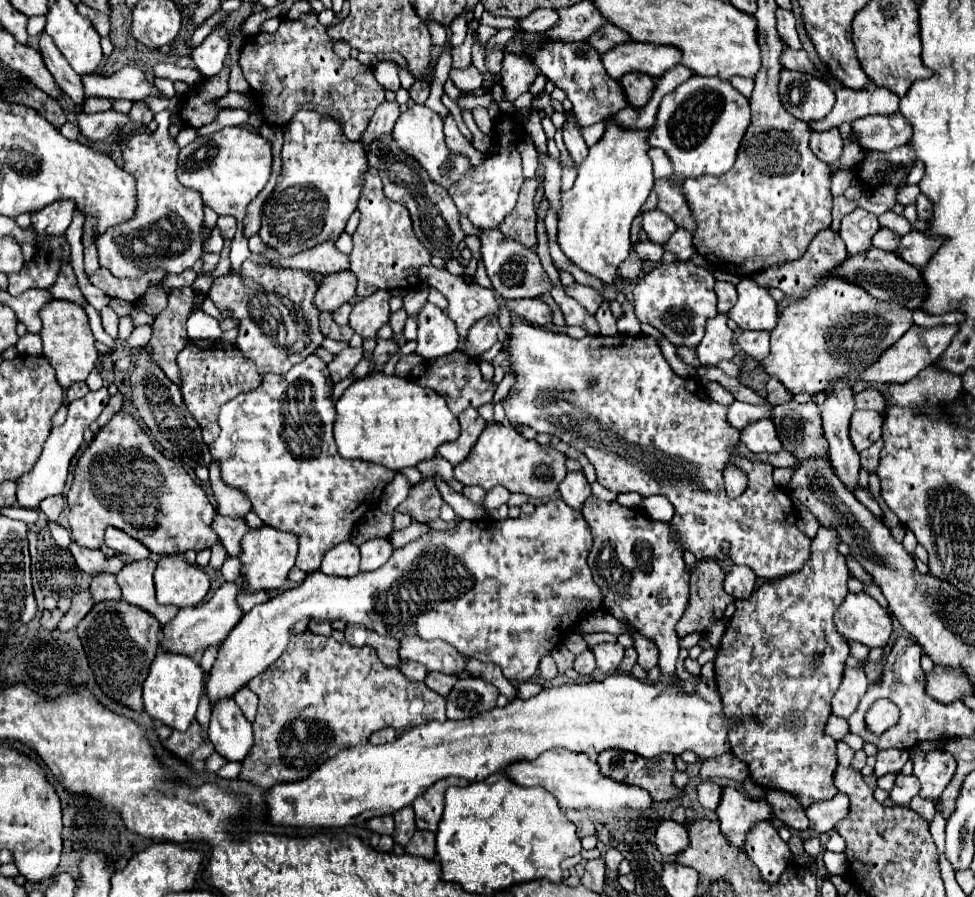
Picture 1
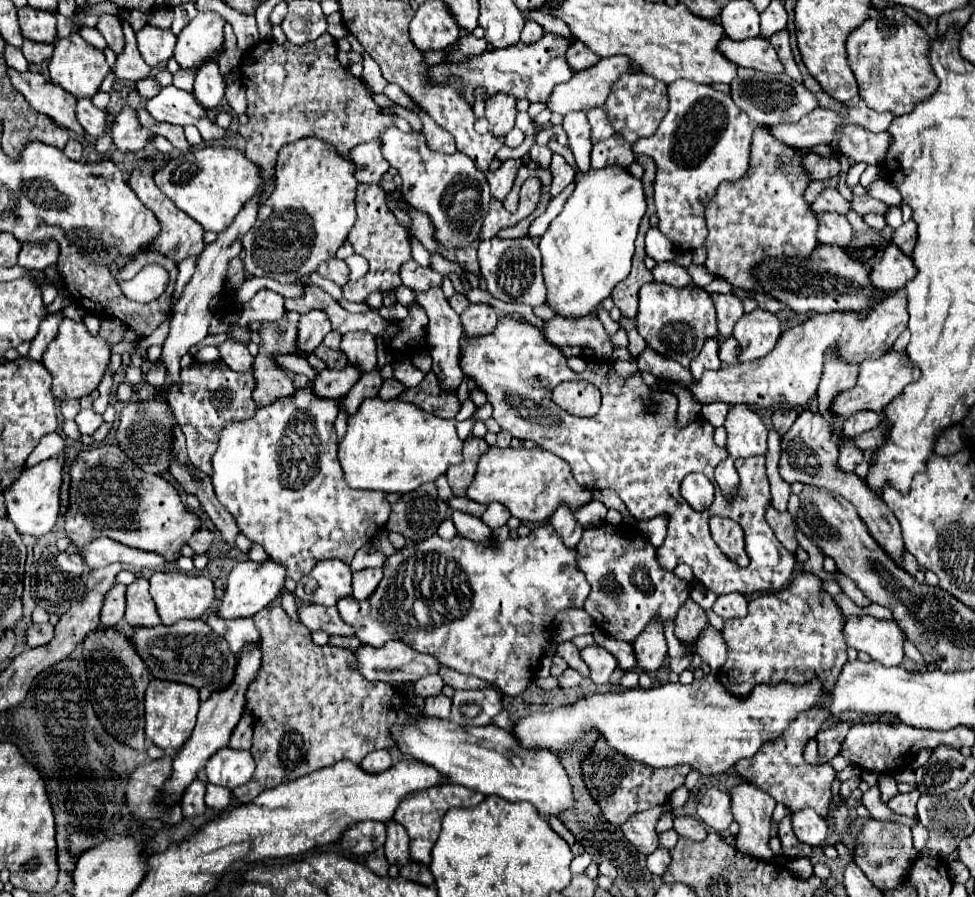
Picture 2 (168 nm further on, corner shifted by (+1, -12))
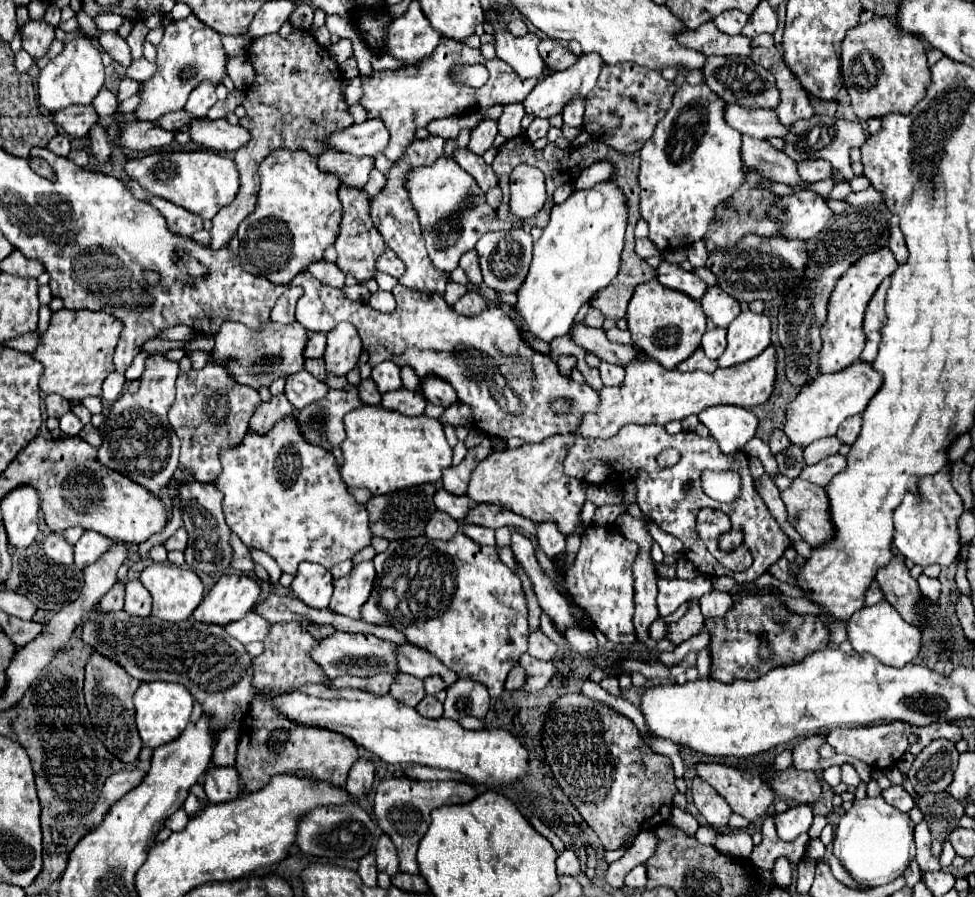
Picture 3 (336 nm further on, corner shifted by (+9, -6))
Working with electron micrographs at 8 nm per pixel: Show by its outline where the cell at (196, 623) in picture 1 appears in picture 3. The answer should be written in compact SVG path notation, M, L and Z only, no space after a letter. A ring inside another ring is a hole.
M253 610L237 620L237 622L231 622L229 626L225 626L225 630L237 638L241 644L249 644L249 642L257 642L257 640L265 640L265 636L269 634L269 622L263 620L261 616L257 616Z

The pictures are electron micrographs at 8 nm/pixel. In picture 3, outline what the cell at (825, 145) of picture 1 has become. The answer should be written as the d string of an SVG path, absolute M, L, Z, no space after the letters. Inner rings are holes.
M803 160L797 164L797 174L801 176L803 182L817 182L817 180L831 178L833 168L825 160Z

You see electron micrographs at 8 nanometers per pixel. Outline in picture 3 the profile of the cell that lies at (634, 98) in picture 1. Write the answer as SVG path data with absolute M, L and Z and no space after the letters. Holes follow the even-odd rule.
M625 62L603 66L597 86L585 98L585 116L583 128L591 138L605 142L617 152L633 154L639 152L641 146L653 136L657 122L665 116L671 106L673 94L677 86L665 80L661 74L653 70L645 70L645 66Z

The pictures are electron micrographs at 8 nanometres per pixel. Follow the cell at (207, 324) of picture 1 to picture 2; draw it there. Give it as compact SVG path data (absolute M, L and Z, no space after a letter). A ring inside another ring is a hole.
M203 346L203 348L197 350L195 360L199 360L199 362L215 362L215 360L219 360L219 348L217 346Z

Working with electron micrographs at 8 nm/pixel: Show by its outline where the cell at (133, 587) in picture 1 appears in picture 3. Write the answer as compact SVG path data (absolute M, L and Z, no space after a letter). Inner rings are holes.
M139 580L127 582L127 596L125 596L125 612L131 616L149 616L151 614L151 602L149 592L141 586Z

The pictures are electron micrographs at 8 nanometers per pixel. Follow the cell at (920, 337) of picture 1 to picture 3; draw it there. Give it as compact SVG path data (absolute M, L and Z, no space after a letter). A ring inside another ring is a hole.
M853 362L853 366L847 366L841 372L833 374L821 374L815 382L805 386L793 402L789 402L785 410L785 422L783 432L787 438L797 446L809 446L813 440L835 436L839 424L855 414L863 414L869 400L877 394L881 388L881 374L871 368L871 364L865 362Z

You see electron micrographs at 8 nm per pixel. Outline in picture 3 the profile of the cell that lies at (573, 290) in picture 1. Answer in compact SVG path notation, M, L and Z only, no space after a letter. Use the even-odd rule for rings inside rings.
M511 228L511 230L483 234L481 240L477 242L475 250L479 254L479 264L483 270L485 284L497 292L515 292L529 272L531 248L533 248L533 238L523 228Z

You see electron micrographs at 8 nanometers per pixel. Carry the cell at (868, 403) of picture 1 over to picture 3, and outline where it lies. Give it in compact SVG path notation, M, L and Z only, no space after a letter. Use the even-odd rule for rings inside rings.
M851 416L851 418L847 418L847 420L839 426L837 438L839 438L843 444L851 446L851 444L857 440L859 430L861 430L861 416Z

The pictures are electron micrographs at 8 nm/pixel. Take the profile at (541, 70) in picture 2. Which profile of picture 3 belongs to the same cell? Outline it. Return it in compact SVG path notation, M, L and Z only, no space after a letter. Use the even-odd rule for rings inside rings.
M441 38L435 54L415 68L401 68L401 70L383 70L373 72L371 76L361 76L363 82L363 96L359 104L367 110L367 118L379 118L385 122L389 130L389 146L383 150L383 154L397 162L403 154L403 150L413 142L415 130L425 128L429 122L437 118L457 116L467 112L469 108L489 108L495 104L509 104L509 102L523 102L523 98L529 94L529 82L523 82L513 70L505 70L505 62L499 58L485 60L479 50L469 48L465 44L453 42L449 38ZM471 64L483 64L489 70L489 80L483 88L467 88L457 86L449 70L453 66L471 66Z

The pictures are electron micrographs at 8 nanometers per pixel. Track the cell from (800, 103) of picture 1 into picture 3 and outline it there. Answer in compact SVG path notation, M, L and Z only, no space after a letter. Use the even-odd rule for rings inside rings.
M709 56L703 66L703 82L725 102L741 104L745 108L775 108L779 104L779 92L775 78L763 66L757 66L745 56Z

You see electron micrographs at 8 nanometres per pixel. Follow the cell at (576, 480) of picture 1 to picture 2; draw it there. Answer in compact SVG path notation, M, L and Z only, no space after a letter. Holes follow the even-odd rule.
M559 504L557 512L551 516L549 522L553 524L555 532L563 538L565 546L569 546L569 548L577 546L577 542L579 542L579 538L583 534L583 526L575 520L575 514L567 504Z

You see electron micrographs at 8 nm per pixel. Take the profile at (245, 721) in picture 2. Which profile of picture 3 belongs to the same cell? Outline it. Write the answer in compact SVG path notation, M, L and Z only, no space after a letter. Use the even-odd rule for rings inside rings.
M231 726L231 728L219 732L215 752L213 752L213 764L215 766L235 766L237 740L239 740L237 726Z

